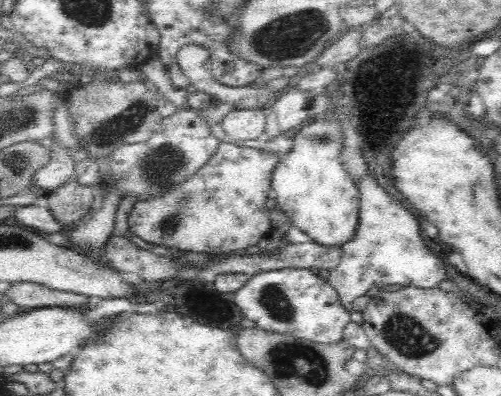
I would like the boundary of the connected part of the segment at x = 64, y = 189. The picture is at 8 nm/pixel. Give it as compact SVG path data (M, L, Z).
M71 179L54 190L47 200L49 212L61 227L73 226L90 212L94 202L93 188L79 185Z

